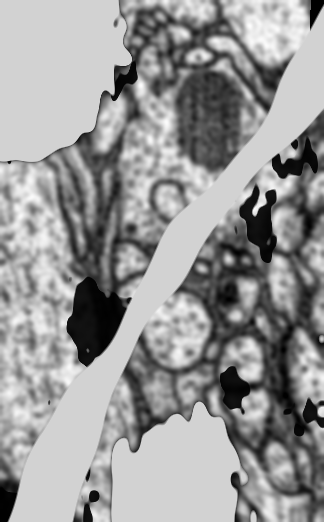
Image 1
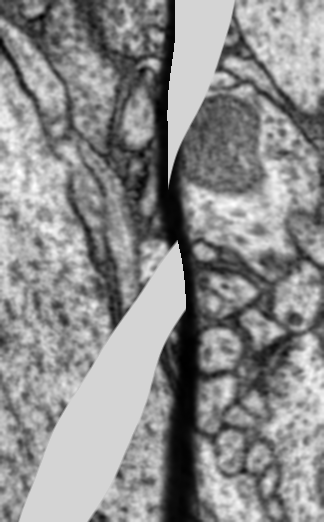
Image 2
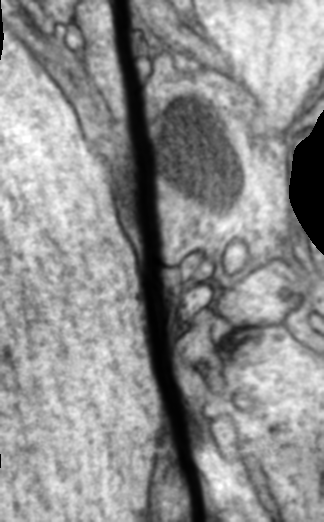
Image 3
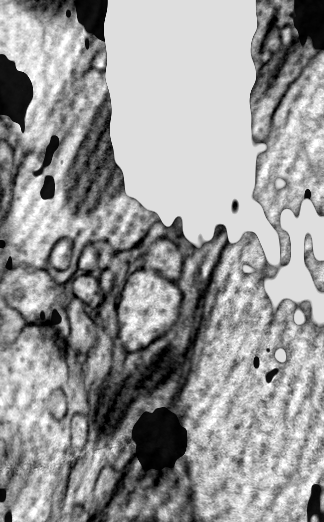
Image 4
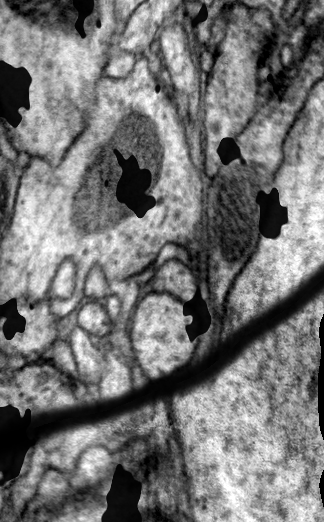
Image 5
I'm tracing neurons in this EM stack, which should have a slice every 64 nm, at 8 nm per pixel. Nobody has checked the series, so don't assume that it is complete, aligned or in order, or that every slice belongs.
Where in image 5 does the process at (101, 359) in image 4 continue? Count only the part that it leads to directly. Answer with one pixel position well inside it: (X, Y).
(115, 379)

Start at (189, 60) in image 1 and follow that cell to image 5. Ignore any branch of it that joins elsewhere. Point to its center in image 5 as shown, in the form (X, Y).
(121, 63)

